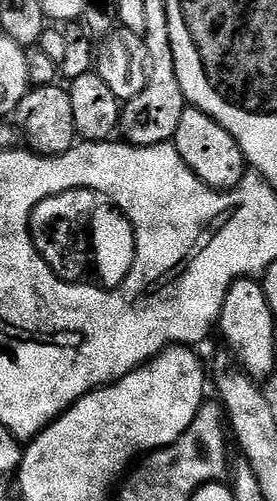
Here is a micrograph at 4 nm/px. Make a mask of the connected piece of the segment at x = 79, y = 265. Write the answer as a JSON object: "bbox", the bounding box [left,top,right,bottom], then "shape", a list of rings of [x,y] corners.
{"bbox":[30,188,98,283],"shape":[[[74,188],[64,194],[49,196],[44,202],[38,203],[30,215],[30,236],[37,252],[62,281],[79,283],[90,270],[92,249],[88,231],[98,205],[96,196],[93,189]]]}

